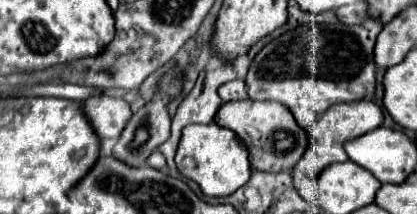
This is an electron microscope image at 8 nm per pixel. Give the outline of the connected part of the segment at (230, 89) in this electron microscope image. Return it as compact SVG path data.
M228 81L224 83L220 89L218 89L218 95L220 99L226 103L226 101L238 101L238 99L248 99L248 93L246 93L246 83L244 81Z

